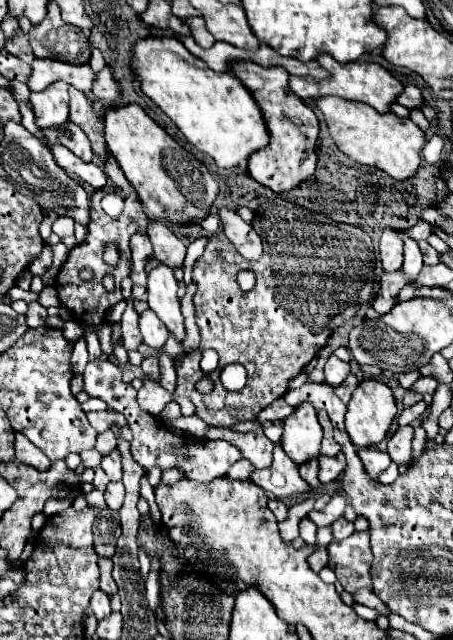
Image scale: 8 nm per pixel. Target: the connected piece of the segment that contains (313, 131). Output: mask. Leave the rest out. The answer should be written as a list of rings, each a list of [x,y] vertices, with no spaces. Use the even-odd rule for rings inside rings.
[[[240,60],[230,64],[230,72],[244,82],[252,98],[258,102],[258,108],[264,114],[264,122],[270,134],[268,146],[250,154],[248,174],[274,192],[292,190],[294,186],[298,186],[298,182],[310,178],[316,170],[316,144],[320,132],[316,114],[288,88],[288,72],[280,66],[262,68],[254,62]]]

